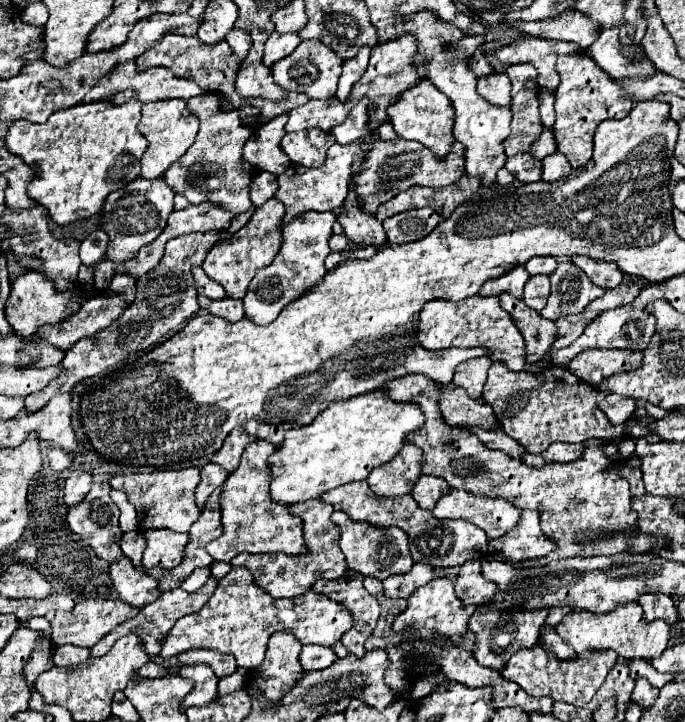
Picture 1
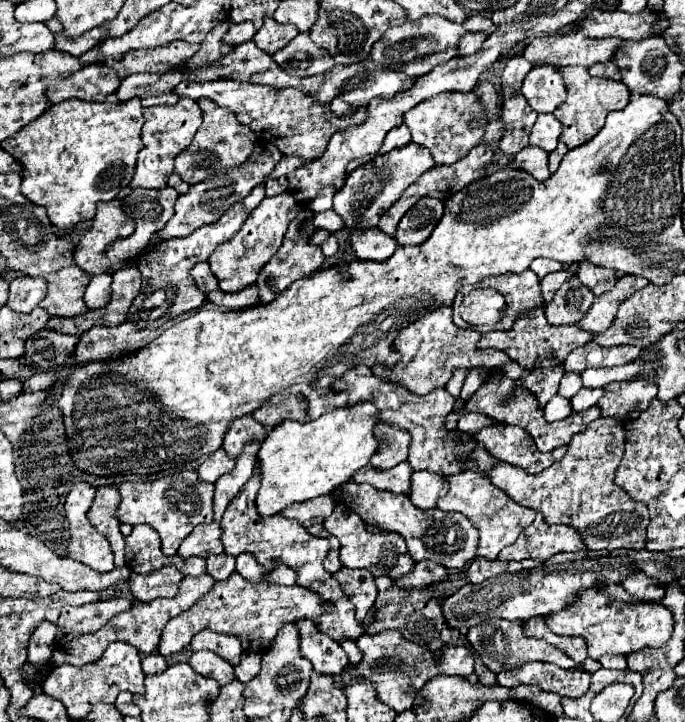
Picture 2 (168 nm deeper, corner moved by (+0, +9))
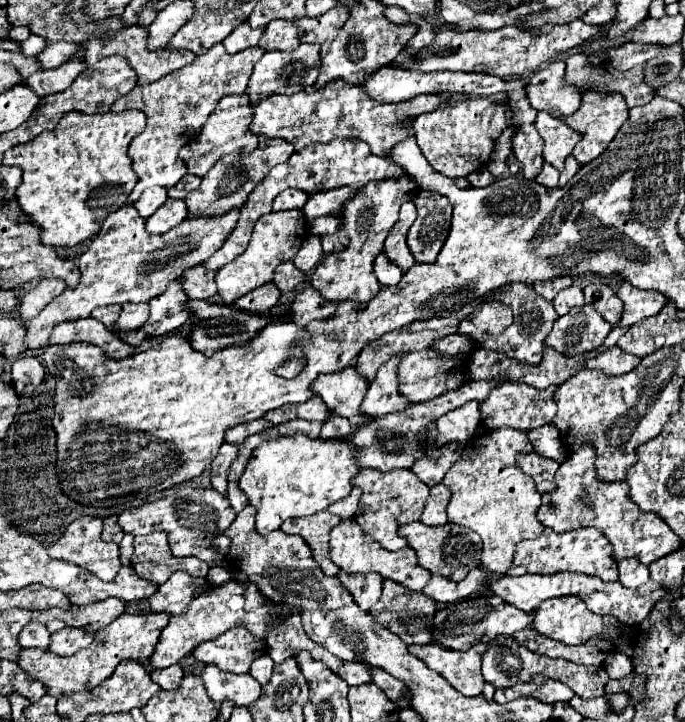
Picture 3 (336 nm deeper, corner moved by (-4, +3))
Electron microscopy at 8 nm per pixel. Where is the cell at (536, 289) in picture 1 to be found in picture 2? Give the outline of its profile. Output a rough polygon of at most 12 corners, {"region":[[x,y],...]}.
{"region":[[572,271],[550,273],[540,281],[544,301],[552,301]]}

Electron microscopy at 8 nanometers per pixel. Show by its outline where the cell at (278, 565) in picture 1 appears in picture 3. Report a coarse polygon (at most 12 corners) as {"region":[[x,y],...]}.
{"region":[[328,511],[292,517],[280,529],[308,541],[320,569],[338,575],[328,533],[338,523]]}

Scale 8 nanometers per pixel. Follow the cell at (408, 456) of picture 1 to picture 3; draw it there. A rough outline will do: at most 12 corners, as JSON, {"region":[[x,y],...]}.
{"region":[[474,379],[356,429],[360,467],[410,469],[434,413],[484,401],[502,383]]}

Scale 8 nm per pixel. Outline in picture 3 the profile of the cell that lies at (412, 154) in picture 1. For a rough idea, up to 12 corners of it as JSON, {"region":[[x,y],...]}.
{"region":[[410,175],[368,181],[346,201],[348,247],[310,277],[328,301],[372,299],[372,261],[418,193]]}

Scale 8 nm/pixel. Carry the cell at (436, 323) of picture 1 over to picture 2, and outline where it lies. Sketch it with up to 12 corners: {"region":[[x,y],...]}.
{"region":[[440,307],[400,329],[396,367],[372,367],[414,395],[444,387],[454,369],[498,367],[480,333]]}

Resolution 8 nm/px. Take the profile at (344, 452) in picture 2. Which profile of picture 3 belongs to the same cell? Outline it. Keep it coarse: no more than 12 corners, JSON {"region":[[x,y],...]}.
{"region":[[348,439],[260,443],[238,481],[256,531],[314,515],[360,473]]}

